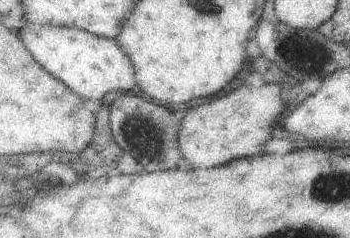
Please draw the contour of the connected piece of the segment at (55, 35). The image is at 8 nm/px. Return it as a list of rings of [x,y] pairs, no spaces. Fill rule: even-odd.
[[[29,22],[19,31],[19,34],[37,61],[48,72],[64,81],[75,93],[85,95],[87,99],[105,99],[105,95],[113,89],[127,87],[127,91],[129,91],[129,89],[136,89],[139,85],[131,59],[125,55],[121,44],[115,38],[103,39],[103,36],[76,27],[37,25],[33,22]],[[101,39],[107,43],[103,43]],[[101,57],[105,59],[103,65],[101,65]]]

